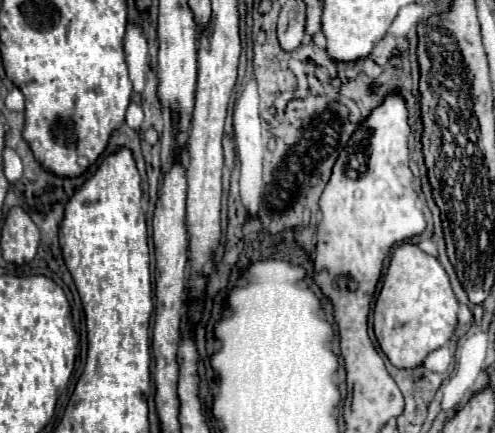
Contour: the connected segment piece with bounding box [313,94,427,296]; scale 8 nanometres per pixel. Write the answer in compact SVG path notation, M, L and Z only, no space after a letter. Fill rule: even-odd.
M389 94L355 130L347 148L339 154L331 180L319 200L323 218L315 234L313 280L321 292L335 292L333 278L347 274L355 278L355 288L371 288L373 296L391 246L425 230L427 224L415 206L417 196L411 188L413 174L409 170L407 136L405 100L401 94Z

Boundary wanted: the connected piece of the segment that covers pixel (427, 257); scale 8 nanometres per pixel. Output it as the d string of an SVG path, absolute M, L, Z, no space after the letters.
M399 244L393 250L373 310L375 336L389 362L397 368L415 368L423 364L429 352L449 342L457 326L457 312L459 302L439 260L415 244Z

